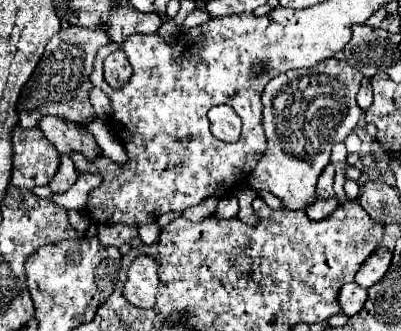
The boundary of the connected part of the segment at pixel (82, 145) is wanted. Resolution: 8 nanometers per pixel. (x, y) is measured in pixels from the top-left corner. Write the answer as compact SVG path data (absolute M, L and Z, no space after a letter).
M46 116L46 120L40 120L38 128L60 154L72 156L74 152L82 152L90 162L94 162L102 154L94 136L80 124L66 124L66 120L62 118Z

